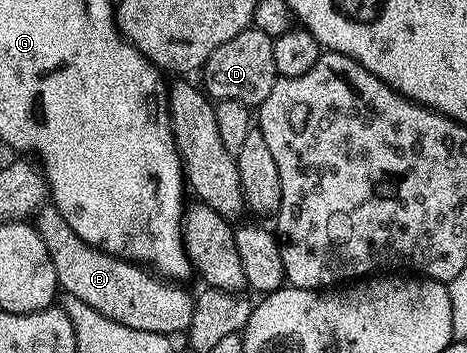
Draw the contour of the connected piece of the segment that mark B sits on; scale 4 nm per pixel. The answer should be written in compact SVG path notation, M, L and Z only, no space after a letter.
M53 205L40 207L33 225L49 249L63 295L85 301L85 305L89 305L89 309L97 309L101 317L109 317L109 321L117 321L117 325L129 325L129 329L161 333L168 337L188 330L193 320L196 296L187 292L182 282L168 281L146 266L132 263L129 259L118 259L99 247L81 241L81 237L69 229L69 221L65 221Z

